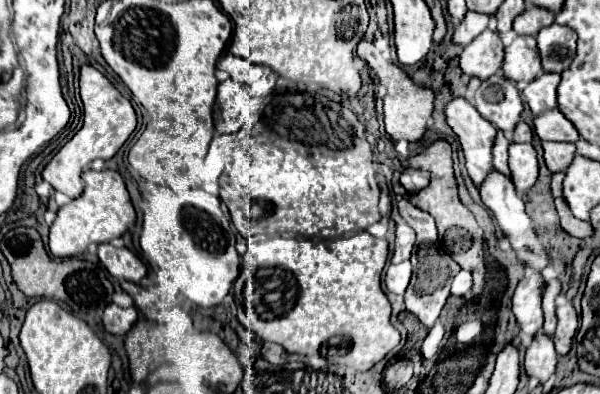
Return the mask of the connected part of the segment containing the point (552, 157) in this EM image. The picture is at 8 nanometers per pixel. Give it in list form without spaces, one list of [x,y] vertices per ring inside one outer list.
[[[543,142],[543,150],[549,172],[567,170],[569,162],[575,158],[575,144],[571,142]]]

